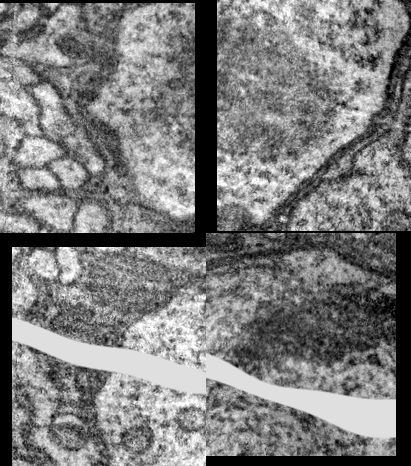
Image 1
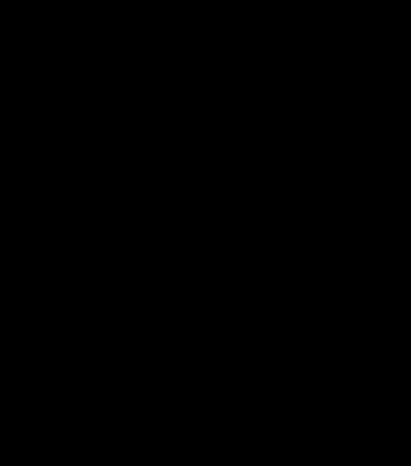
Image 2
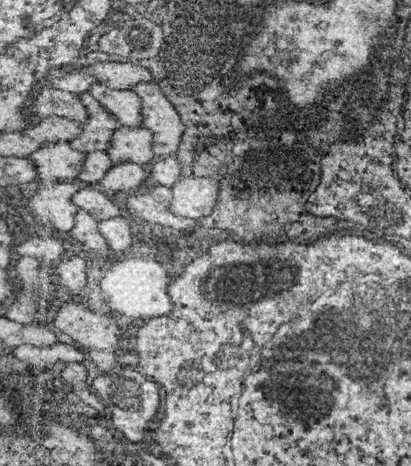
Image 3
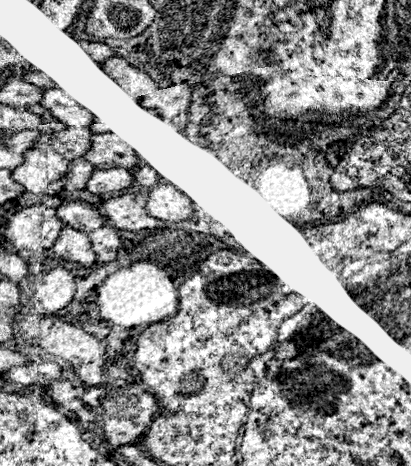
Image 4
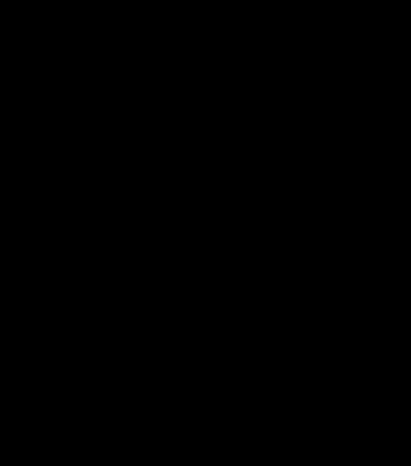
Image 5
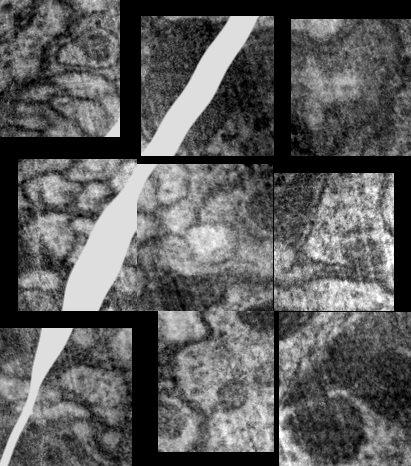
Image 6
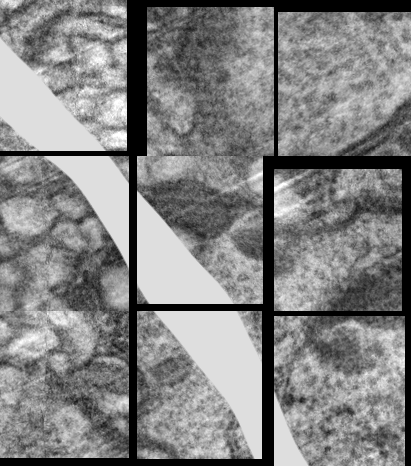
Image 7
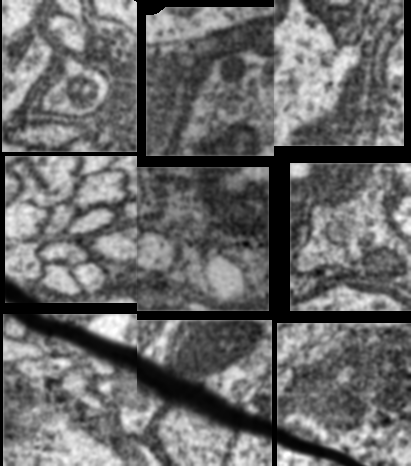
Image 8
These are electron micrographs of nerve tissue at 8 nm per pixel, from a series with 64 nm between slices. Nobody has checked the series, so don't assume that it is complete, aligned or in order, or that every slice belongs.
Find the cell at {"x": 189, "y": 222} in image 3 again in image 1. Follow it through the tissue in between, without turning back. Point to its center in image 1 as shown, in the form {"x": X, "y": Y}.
{"x": 55, "y": 211}

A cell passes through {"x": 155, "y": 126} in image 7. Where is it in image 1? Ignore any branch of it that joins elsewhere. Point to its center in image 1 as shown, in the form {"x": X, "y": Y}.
{"x": 34, "y": 153}

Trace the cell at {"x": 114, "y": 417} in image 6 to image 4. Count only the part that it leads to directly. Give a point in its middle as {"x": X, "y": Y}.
{"x": 61, "y": 340}

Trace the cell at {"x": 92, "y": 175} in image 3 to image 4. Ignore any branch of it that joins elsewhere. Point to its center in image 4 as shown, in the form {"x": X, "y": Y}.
{"x": 81, "y": 172}

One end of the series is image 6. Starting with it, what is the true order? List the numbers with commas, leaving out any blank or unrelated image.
6, 3, 8, 4, 7, 1

